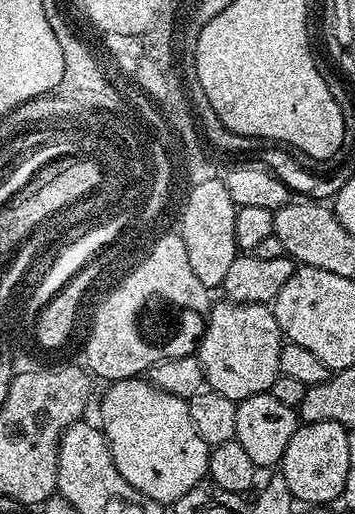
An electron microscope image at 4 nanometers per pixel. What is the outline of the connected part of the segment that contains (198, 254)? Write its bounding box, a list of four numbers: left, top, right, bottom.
[185,179,238,289]

